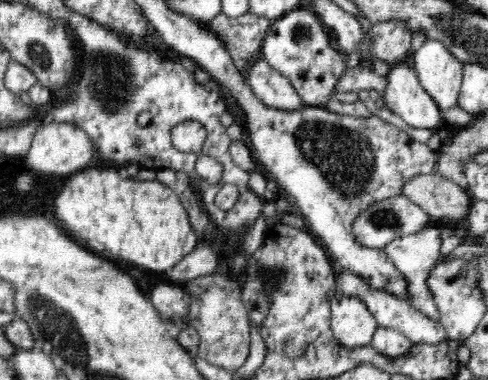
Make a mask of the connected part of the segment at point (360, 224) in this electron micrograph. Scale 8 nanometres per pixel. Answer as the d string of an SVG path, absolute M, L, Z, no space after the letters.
M403 195L374 202L368 209L359 213L352 224L358 241L369 248L384 249L393 239L415 234L429 226L431 217L417 205L407 203Z

